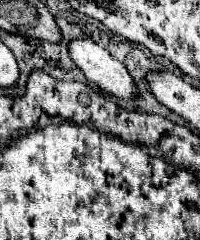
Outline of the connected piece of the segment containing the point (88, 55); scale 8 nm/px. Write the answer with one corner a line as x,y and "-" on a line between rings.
76,39
68,45
68,49
72,61
84,71
86,79
102,91
118,99
132,99
140,95
126,65
114,59
104,47
96,45
92,39

